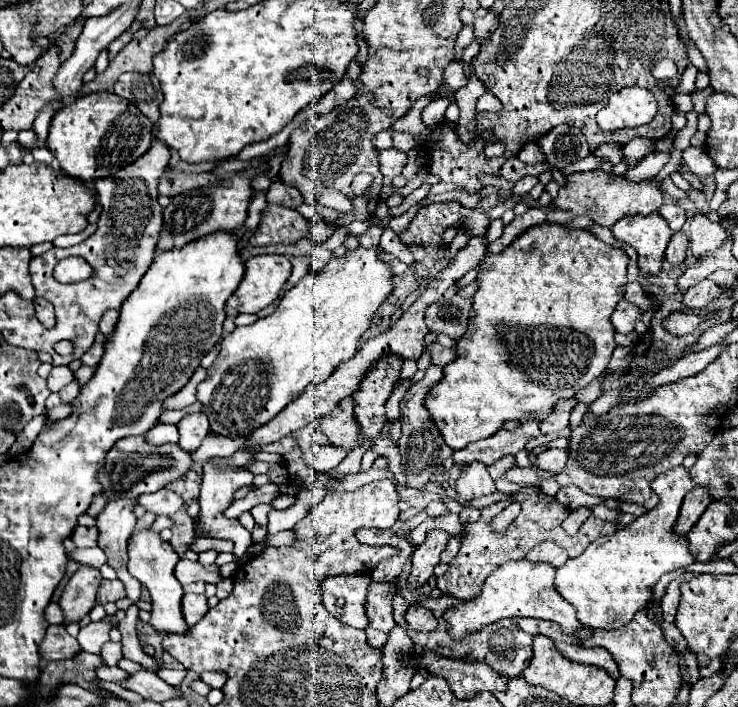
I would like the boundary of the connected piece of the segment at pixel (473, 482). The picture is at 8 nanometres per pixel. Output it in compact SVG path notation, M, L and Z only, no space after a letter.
M469 463L463 467L455 491L463 497L463 499L473 499L473 497L481 497L487 493L495 491L495 483L491 479L491 475L487 473L487 465L483 463Z

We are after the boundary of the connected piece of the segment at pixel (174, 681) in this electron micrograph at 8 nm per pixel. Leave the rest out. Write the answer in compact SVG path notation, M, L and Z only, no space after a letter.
M159 669L157 675L163 677L163 681L167 681L169 685L181 685L183 677L187 674L187 670L175 670L175 669Z

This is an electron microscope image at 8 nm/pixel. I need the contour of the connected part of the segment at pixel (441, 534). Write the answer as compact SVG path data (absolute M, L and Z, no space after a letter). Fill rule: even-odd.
M433 529L427 533L427 539L415 549L411 557L411 573L407 579L407 585L411 589L418 590L423 587L429 577L433 577L433 567L439 563L439 555L445 549L449 541L449 533L441 529Z

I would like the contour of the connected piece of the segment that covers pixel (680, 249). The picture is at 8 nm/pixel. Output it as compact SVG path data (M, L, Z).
M675 231L667 249L665 249L665 259L671 263L671 265L681 265L685 261L685 255L687 255L687 235L683 231Z

